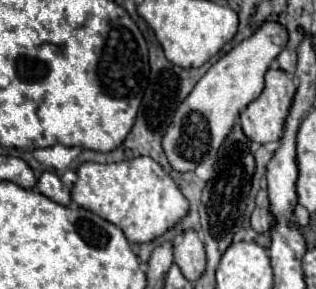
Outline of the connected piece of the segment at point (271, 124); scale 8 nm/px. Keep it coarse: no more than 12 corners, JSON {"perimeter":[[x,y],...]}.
{"perimeter":[[283,69],[265,73],[263,93],[239,115],[257,143],[279,141],[297,93]]}

